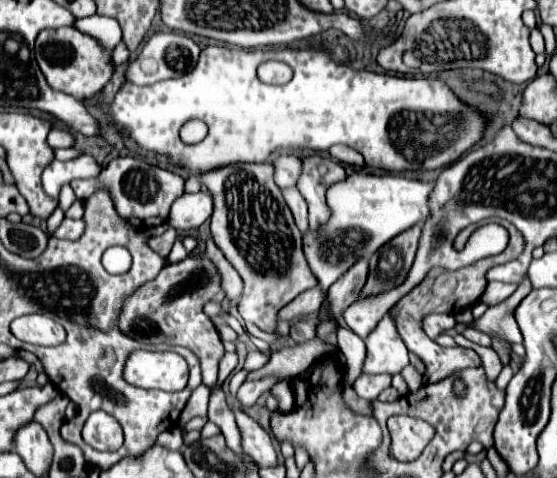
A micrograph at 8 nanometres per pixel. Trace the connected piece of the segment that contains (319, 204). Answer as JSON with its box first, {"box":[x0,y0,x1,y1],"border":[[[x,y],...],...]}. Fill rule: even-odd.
{"box":[297,156,345,230],"border":[[[307,156],[301,160],[301,174],[297,178],[297,190],[309,204],[309,226],[315,230],[319,224],[327,222],[325,192],[329,184],[343,180],[345,170],[333,158]]]}

